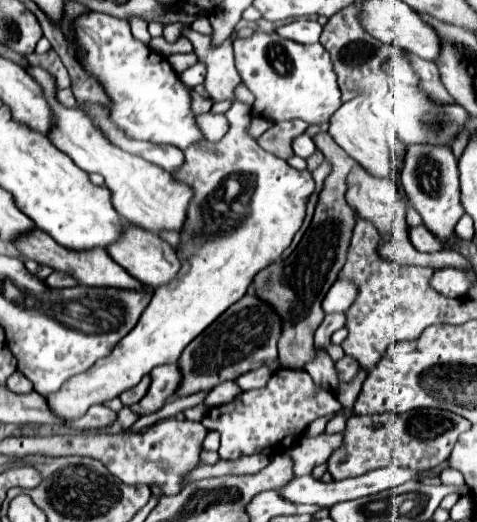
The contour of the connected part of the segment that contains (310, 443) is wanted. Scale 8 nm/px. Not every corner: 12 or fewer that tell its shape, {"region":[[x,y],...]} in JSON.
{"region":[[342,433],[300,437],[286,451],[294,477],[308,475],[340,447]]}

